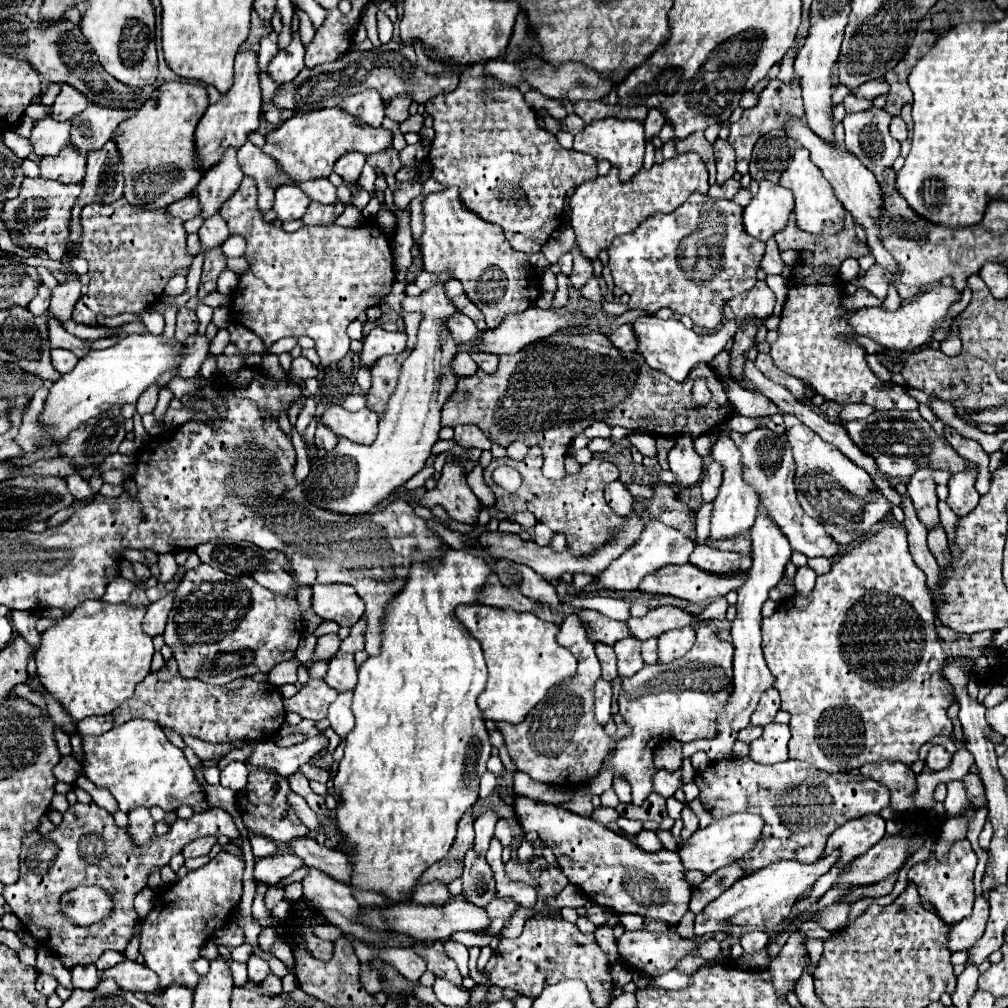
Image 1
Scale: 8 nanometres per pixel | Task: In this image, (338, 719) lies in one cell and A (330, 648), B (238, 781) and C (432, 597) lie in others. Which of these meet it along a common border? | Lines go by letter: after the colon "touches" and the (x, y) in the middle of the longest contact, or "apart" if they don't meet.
A: apart
B: apart
C: touches (352, 714)

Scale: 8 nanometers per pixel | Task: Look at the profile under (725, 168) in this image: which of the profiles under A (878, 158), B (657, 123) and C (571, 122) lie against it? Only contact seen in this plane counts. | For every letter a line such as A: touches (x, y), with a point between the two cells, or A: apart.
A: apart
B: apart
C: apart

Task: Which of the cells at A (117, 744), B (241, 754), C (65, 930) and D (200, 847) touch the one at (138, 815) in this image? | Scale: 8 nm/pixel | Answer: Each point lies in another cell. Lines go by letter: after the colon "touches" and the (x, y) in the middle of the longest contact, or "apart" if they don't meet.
A: touches (139, 806)
B: apart
C: touches (134, 842)
D: apart

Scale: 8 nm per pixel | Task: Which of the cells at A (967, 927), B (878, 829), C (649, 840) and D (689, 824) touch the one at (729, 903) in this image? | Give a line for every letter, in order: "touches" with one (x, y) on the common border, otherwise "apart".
A: apart
B: touches (831, 853)
C: apart
D: apart

